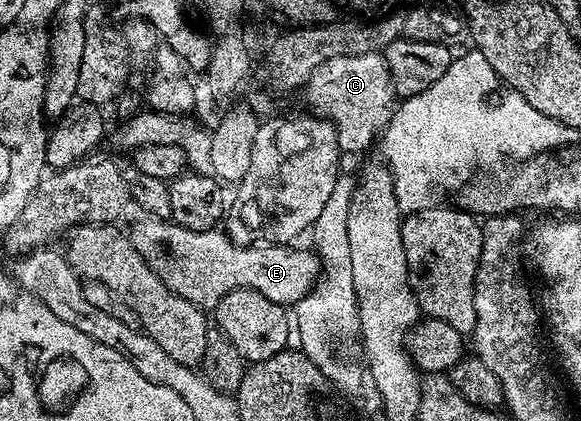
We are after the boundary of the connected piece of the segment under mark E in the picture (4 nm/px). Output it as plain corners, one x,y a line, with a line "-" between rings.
165,218
141,219
142,221
138,222
128,235
137,253
147,261
151,271
172,292
203,311
215,310
222,297
240,288
249,288
274,301
275,304
292,307
309,294
322,273
320,259
309,248
298,249
296,245
291,244
236,244
229,238
227,232
216,231
214,227
204,231
194,231

